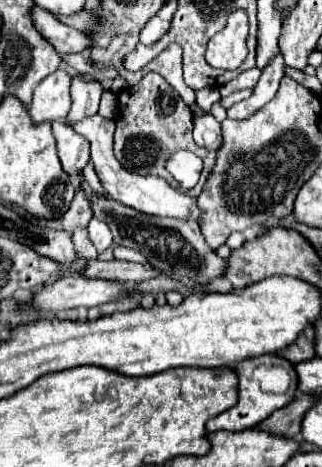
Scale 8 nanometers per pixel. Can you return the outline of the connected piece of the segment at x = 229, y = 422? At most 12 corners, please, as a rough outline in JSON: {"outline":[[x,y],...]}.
{"outline":[[278,354],[242,360],[238,404],[208,432],[252,428],[290,404],[294,364]]}

